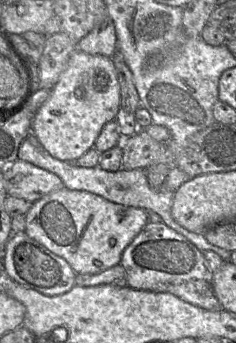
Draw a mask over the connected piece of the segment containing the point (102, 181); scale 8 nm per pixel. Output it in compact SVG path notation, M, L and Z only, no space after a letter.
M31 133L21 142L18 149L17 159L29 162L39 168L56 174L62 180L64 187L68 189L88 191L117 204L142 208L146 211L153 211L162 218L162 222L164 222L171 229L186 237L199 250L201 250L201 252L213 251L216 253L215 247L206 240L204 234L191 232L179 225L173 219L171 209L175 192L164 187L164 183L158 190L152 188L149 184L145 169L126 170L121 168L116 172L111 172L103 170L101 167L99 167L99 165L91 168L80 167L74 162L61 161L52 157L41 146L38 139Z

